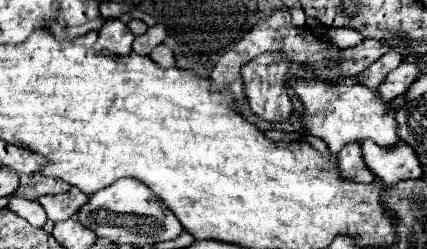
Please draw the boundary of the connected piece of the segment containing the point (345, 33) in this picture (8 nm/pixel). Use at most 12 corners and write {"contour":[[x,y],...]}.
{"contour":[[328,28],[326,37],[339,47],[352,47],[363,41],[358,31]]}

